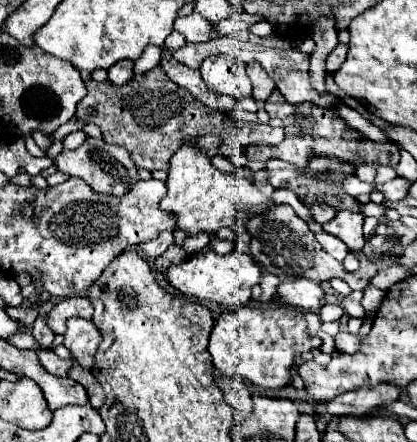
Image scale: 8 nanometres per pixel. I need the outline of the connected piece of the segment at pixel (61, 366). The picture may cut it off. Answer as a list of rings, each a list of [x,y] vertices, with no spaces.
[[[37,352],[37,358],[39,358],[39,362],[41,362],[41,366],[47,370],[47,372],[51,372],[53,376],[57,376],[57,378],[67,378],[67,372],[71,370],[71,366],[73,366],[73,360],[63,360],[63,358],[59,358],[59,356],[55,356],[53,352]]]

